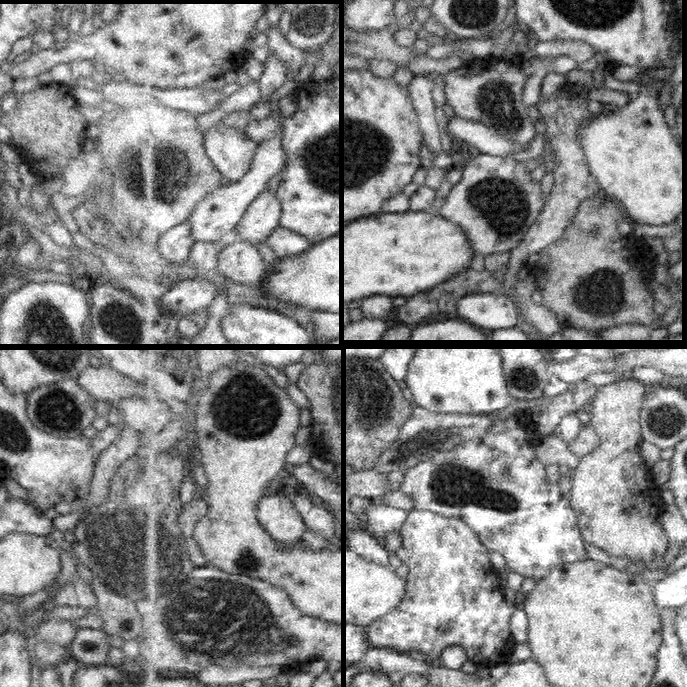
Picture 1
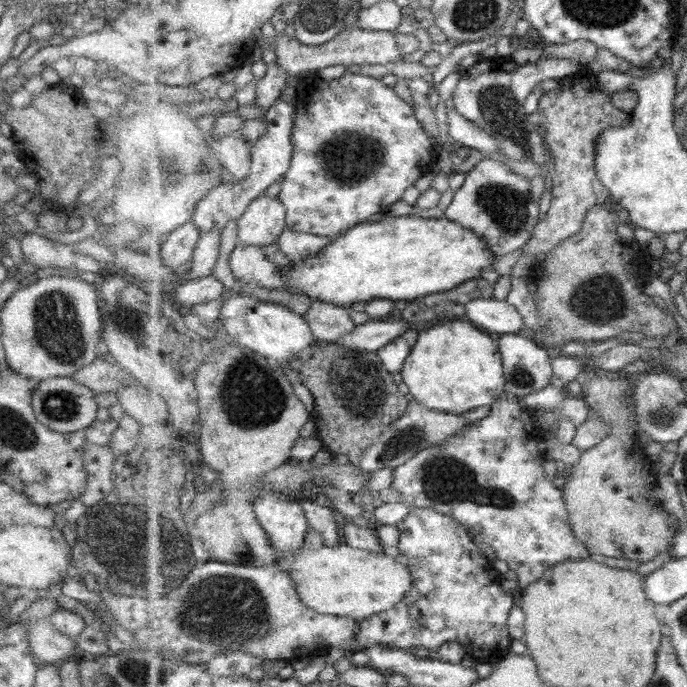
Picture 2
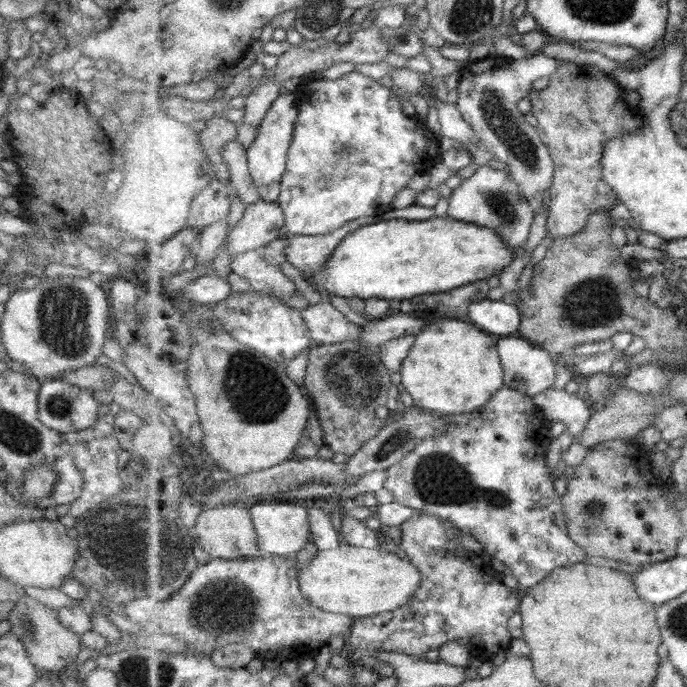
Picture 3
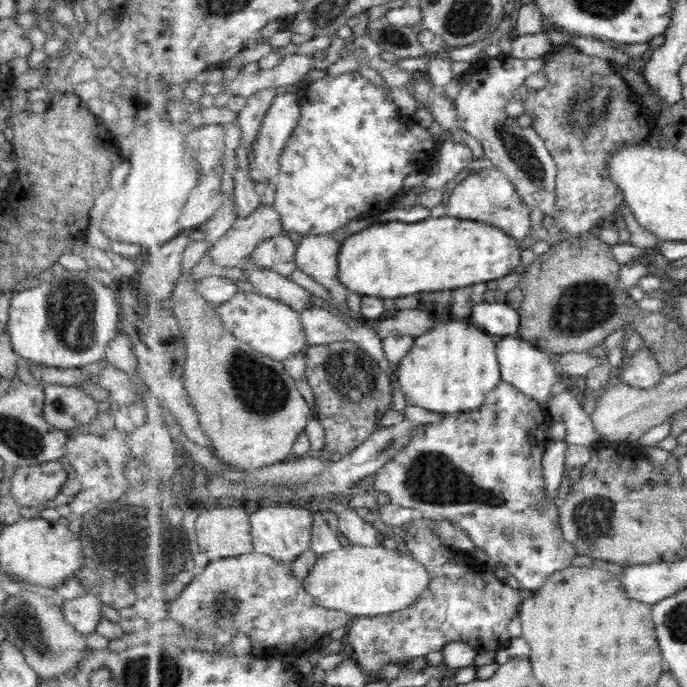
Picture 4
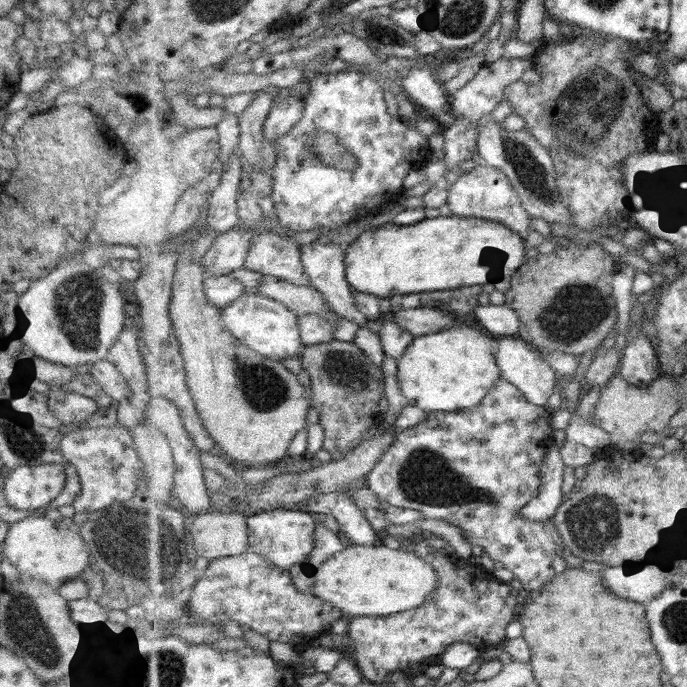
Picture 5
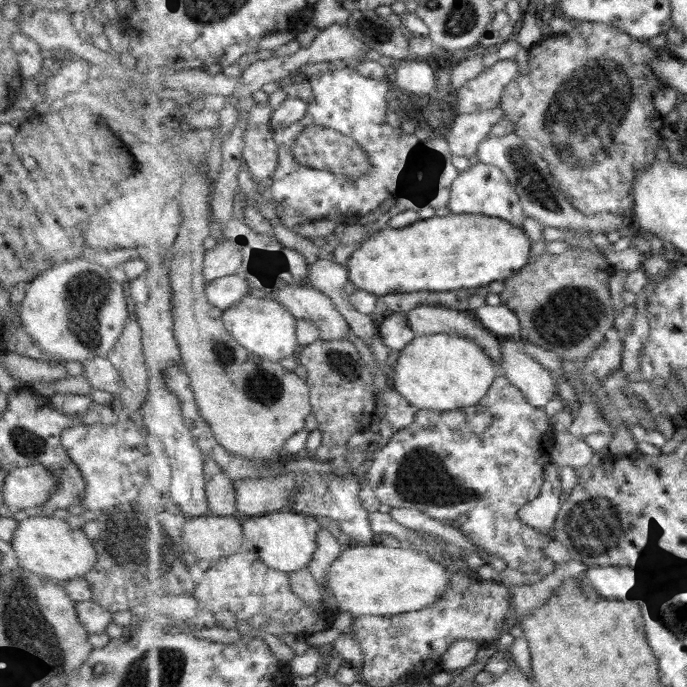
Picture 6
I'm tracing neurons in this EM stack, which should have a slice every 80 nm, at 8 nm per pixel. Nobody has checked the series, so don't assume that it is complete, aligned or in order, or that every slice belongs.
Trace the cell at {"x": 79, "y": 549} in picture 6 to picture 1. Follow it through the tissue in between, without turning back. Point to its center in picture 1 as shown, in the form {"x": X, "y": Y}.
{"x": 19, "y": 564}

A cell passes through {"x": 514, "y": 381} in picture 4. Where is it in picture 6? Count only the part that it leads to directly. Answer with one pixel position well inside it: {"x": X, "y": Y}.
{"x": 540, "y": 386}

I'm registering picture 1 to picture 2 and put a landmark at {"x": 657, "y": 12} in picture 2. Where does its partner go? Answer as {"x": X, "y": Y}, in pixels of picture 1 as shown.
{"x": 652, "y": 8}

